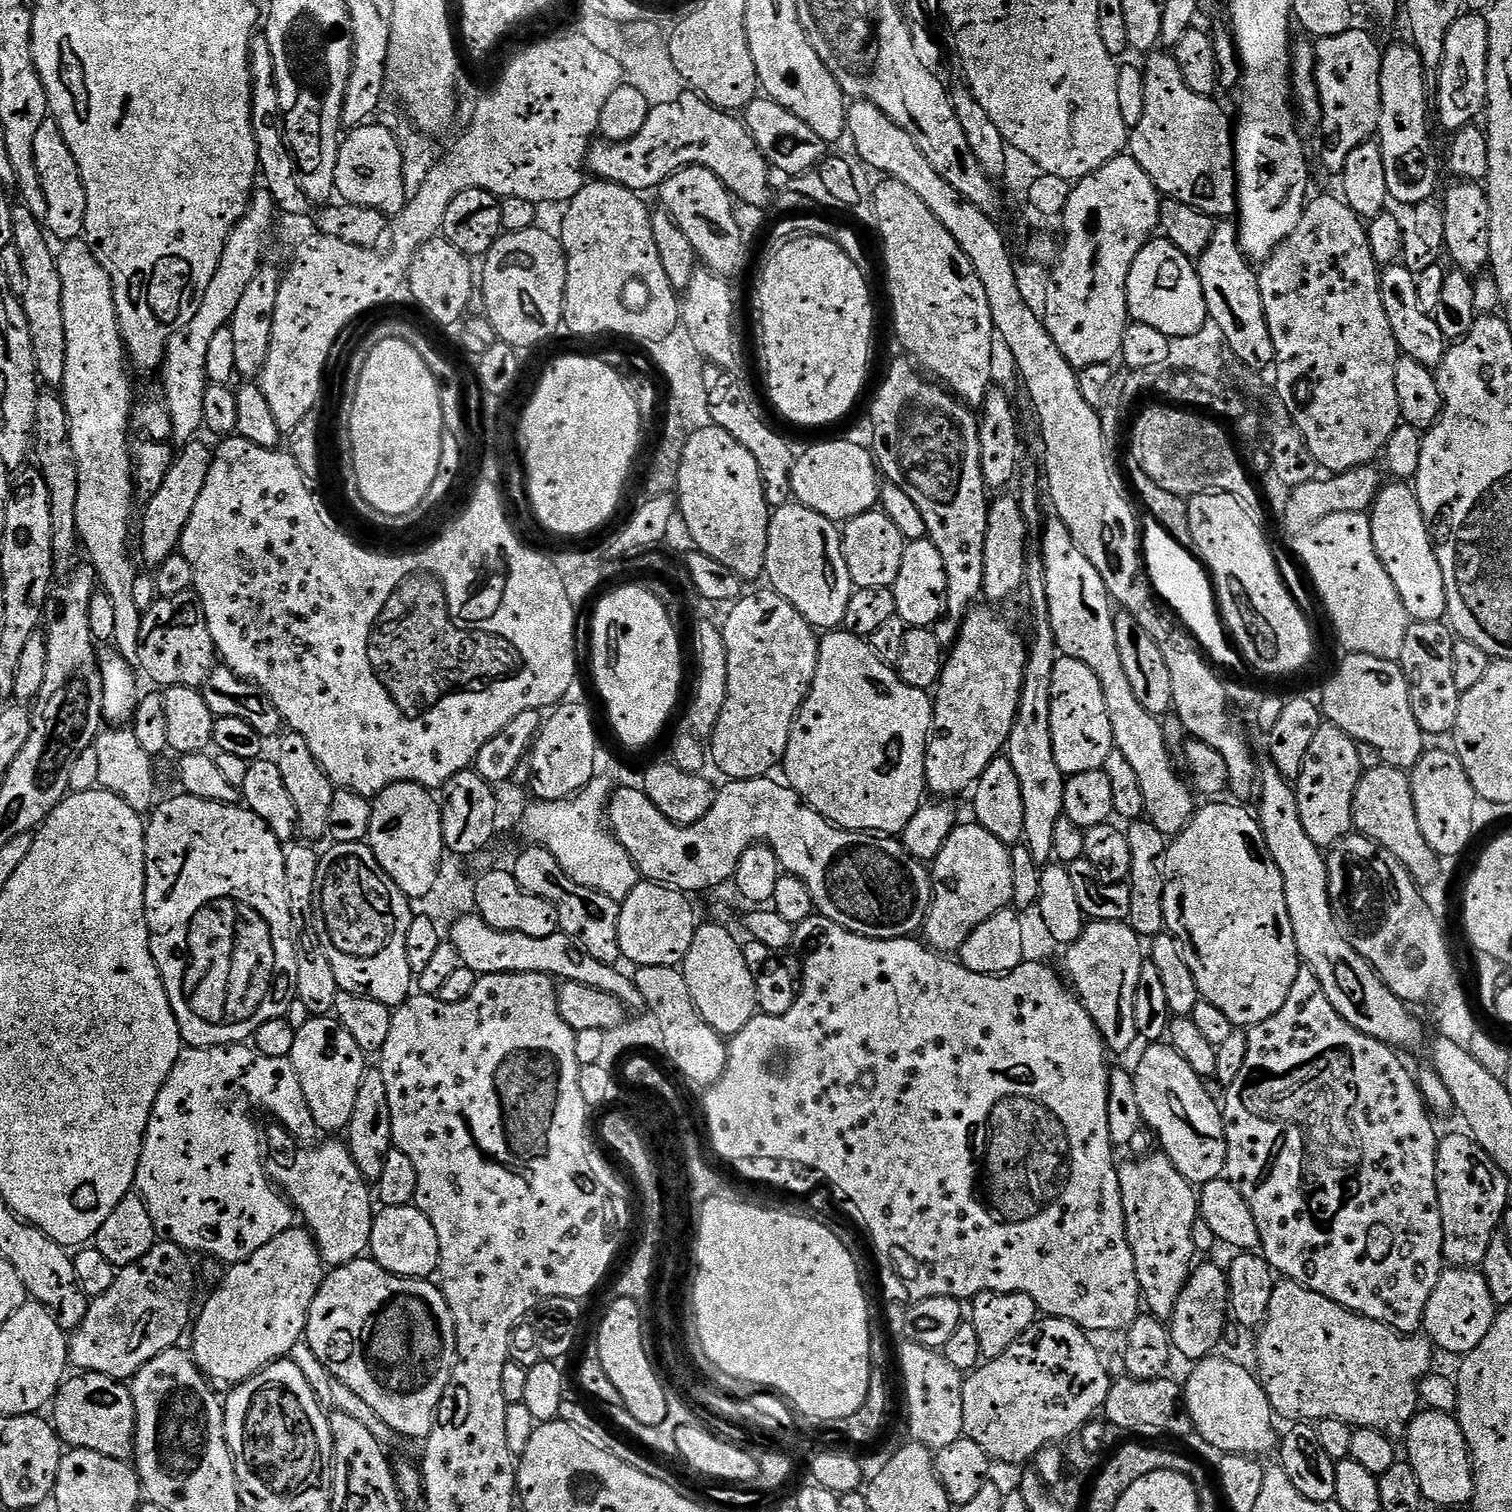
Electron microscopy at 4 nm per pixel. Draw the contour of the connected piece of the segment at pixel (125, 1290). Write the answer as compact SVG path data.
M157 1242L142 1258L123 1265L117 1271L114 1286L89 1303L86 1318L71 1333L71 1367L81 1373L97 1372L128 1382L150 1358L177 1347L194 1320L192 1295L196 1292L196 1272L191 1259L177 1244Z

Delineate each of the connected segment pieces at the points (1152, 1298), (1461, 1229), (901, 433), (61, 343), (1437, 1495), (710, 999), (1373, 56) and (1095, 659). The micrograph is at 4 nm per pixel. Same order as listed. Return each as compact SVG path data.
M1163 1154L1149 1155L1147 1158L1136 1158L1133 1164L1119 1165L1120 1193L1122 1194L1122 1210L1126 1218L1126 1230L1130 1250L1134 1254L1134 1266L1140 1283L1142 1304L1151 1315L1159 1320L1171 1321L1174 1310L1178 1306L1178 1298L1182 1298L1182 1290L1192 1276L1192 1270L1198 1260L1194 1246L1192 1231L1198 1218L1198 1192L1187 1178L1180 1173L1171 1160Z
M1456 1132L1453 1136L1441 1135L1436 1146L1436 1185L1438 1202L1442 1210L1444 1258L1453 1268L1479 1269L1484 1263L1492 1237L1497 1235L1501 1227L1504 1212L1510 1206L1510 1200L1508 1200L1510 1182L1505 1178L1503 1170L1494 1162L1494 1158L1490 1158L1490 1154L1482 1150L1477 1140L1461 1132Z
M903 359L896 360L889 366L888 377L881 382L880 389L877 390L876 397L872 400L872 444L870 443L870 448L874 453L874 459L883 477L889 483L896 484L902 490L906 490L906 494L910 494L910 498L914 498L914 506L918 506L918 510L922 510L922 522L926 522L926 530L928 531L927 539L932 540L934 546L938 546L938 554L942 554L942 562L946 565L946 582L948 583L947 618L940 619L934 625L934 631L936 637L940 639L940 643L948 646L959 635L960 628L964 625L965 616L968 615L973 605L979 601L976 599L981 599L984 591L984 551L986 550L986 526L988 525L990 490L984 484L984 479L982 478L982 458L980 457L980 443L978 442L980 421L977 413L969 408L959 396L952 395L947 388L929 379L911 359Z
M23 202L12 205L12 225L18 254L24 267L24 291L19 293L20 303L24 306L26 322L30 326L30 346L34 350L36 374L45 385L60 386L66 374L66 322L62 319L62 278L56 265L57 253L48 245L49 233L45 225Z
M1417 1411L1406 1429L1408 1440L1408 1456L1406 1462L1418 1474L1418 1486L1422 1486L1422 1494L1429 1505L1441 1504L1444 1508L1456 1508L1459 1504L1473 1503L1476 1495L1476 1472L1472 1469L1472 1451L1468 1448L1466 1438L1462 1434L1459 1420L1451 1412Z
M720 922L712 924L701 923L694 934L694 942L690 942L690 950L686 954L682 965L682 971L686 978L686 987L690 990L690 998L694 998L694 1006L698 1014L710 1027L720 1036L731 1038L750 1022L752 1017L757 1015L756 983L757 973L746 966L746 958L741 941L736 941L732 937L732 932Z
M1354 26L1346 34L1334 34L1330 38L1316 40L1314 44L1316 50L1316 85L1320 95L1320 114L1318 123L1320 123L1320 132L1324 135L1324 145L1320 148L1320 156L1326 167L1336 174L1343 173L1346 166L1346 158L1350 158L1353 150L1358 150L1358 146L1369 143L1379 133L1380 130L1380 111L1382 110L1382 98L1380 97L1380 58L1382 55L1381 45L1376 45L1376 40L1368 32L1363 32L1360 26Z
M1055 514L1043 521L1044 533L1040 536L1040 552L1044 566L1044 580L1048 598L1048 620L1051 622L1056 647L1063 655L1078 662L1086 662L1094 670L1094 678L1102 686L1106 698L1106 714L1110 714L1112 743L1130 762L1138 774L1139 785L1145 799L1145 813L1152 824L1162 830L1165 838L1174 838L1187 826L1198 801L1192 797L1193 789L1189 781L1183 780L1172 765L1168 753L1169 741L1163 738L1163 726L1152 716L1130 687L1130 677L1122 667L1122 654L1118 654L1118 634L1116 633L1116 612L1114 601L1102 582L1102 574L1094 570L1094 562L1082 554L1074 534L1066 530L1066 522Z

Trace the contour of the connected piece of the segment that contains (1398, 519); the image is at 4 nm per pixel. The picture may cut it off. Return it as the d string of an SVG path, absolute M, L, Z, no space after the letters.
M1392 482L1385 483L1376 495L1376 502L1370 509L1372 518L1372 541L1376 547L1378 558L1382 566L1386 566L1386 572L1390 574L1390 580L1394 582L1394 588L1398 590L1398 596L1402 598L1402 604L1406 606L1409 617L1413 621L1425 620L1434 622L1443 621L1448 615L1448 594L1446 582L1442 574L1442 566L1436 557L1436 546L1432 543L1432 534L1428 523L1424 521L1422 506L1418 502L1415 491L1408 488L1407 483Z

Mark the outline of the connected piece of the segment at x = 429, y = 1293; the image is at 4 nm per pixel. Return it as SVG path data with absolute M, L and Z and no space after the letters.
M361 1258L349 1264L333 1267L325 1275L322 1286L310 1306L306 1333L306 1344L308 1340L309 1350L333 1372L331 1375L335 1379L342 1381L346 1386L350 1386L350 1390L354 1390L354 1394L358 1394L358 1398L362 1398L362 1402L366 1402L366 1406L370 1406L370 1410L374 1410L374 1414L378 1414L378 1418L382 1418L382 1422L393 1433L397 1432L400 1436L409 1436L412 1440L420 1440L419 1442L427 1441L432 1432L432 1426L436 1423L436 1412L440 1409L440 1403L452 1377L454 1366L458 1363L456 1358L456 1319L446 1302L443 1291L437 1285L435 1288L432 1283L433 1281L428 1278L407 1280L405 1276L390 1274L371 1258Z

